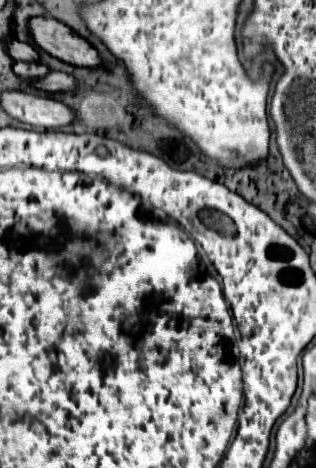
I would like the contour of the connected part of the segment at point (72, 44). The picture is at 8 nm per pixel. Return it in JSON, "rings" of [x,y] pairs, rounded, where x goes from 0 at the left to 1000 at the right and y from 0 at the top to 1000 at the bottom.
{"rings":[[[114,34],[89,43],[89,64],[108,90],[146,107],[158,120],[234,137],[234,141],[310,141],[316,120],[297,107],[297,98],[253,81],[234,64],[222,64],[209,51],[146,38],[146,34]]]}

